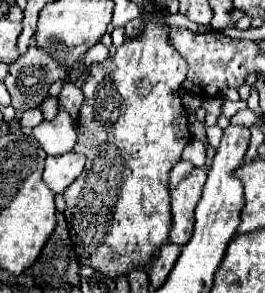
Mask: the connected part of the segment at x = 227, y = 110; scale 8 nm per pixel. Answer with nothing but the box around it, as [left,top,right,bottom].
[222,99,246,118]

